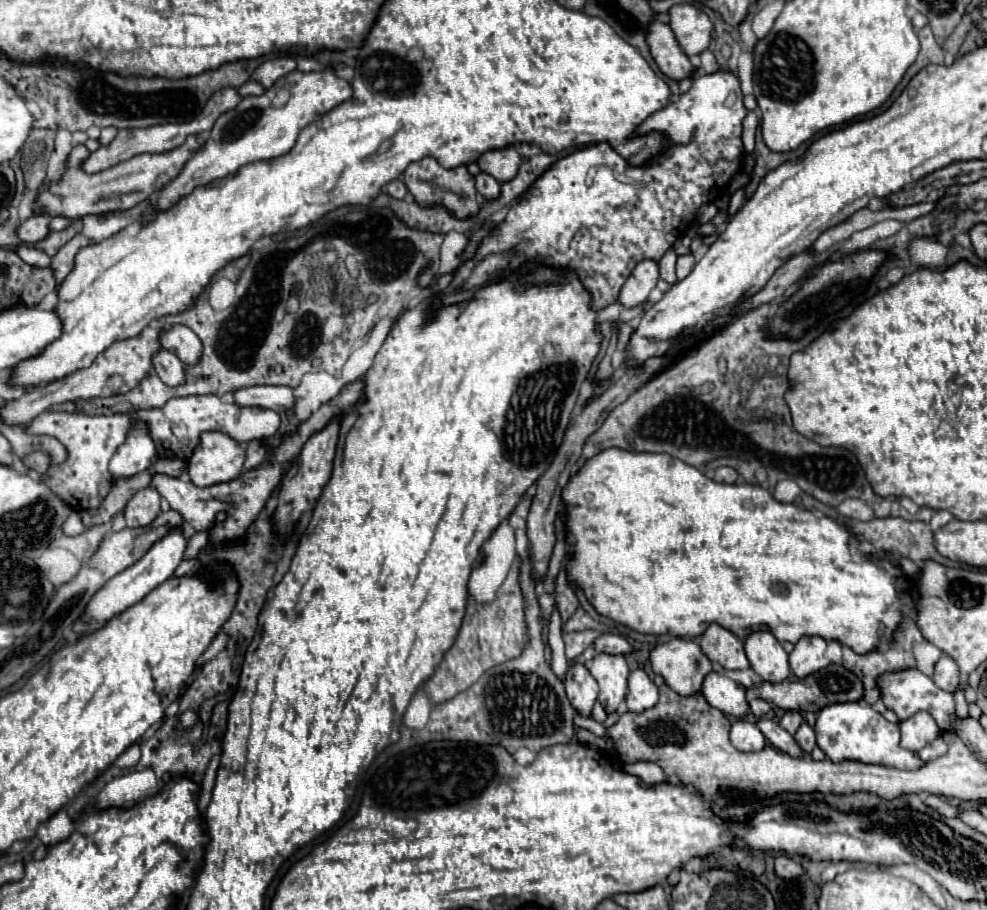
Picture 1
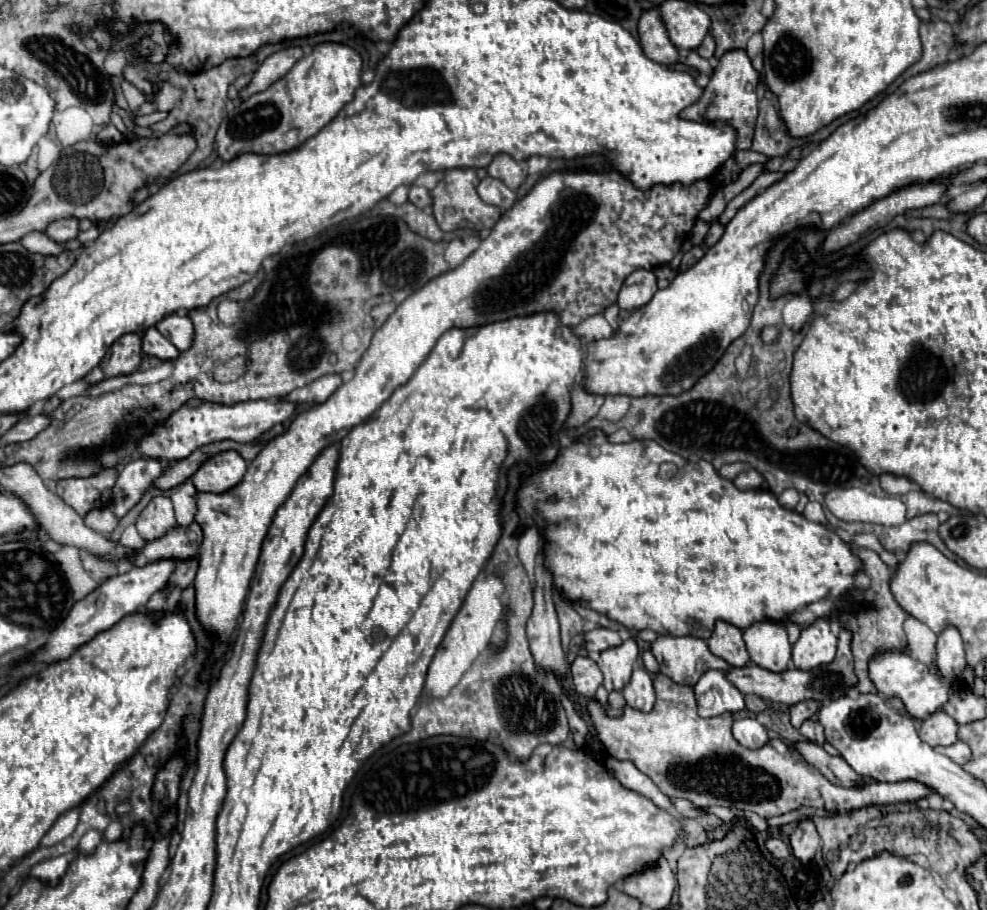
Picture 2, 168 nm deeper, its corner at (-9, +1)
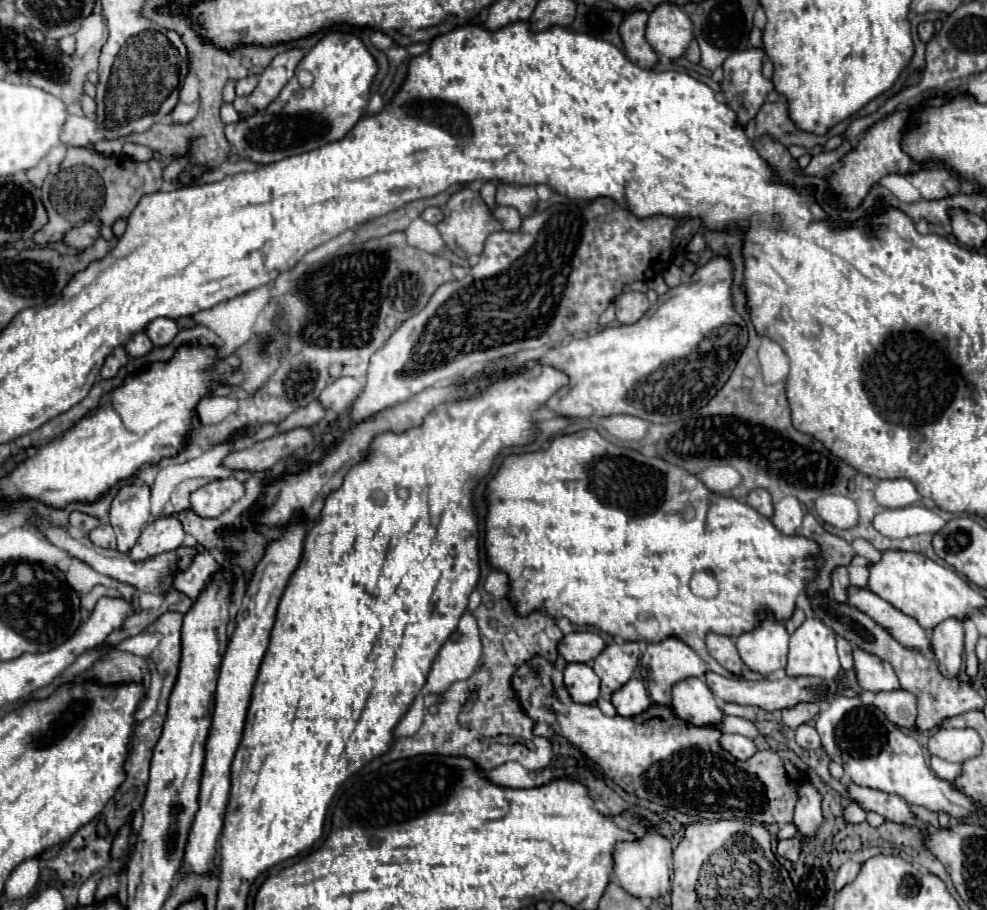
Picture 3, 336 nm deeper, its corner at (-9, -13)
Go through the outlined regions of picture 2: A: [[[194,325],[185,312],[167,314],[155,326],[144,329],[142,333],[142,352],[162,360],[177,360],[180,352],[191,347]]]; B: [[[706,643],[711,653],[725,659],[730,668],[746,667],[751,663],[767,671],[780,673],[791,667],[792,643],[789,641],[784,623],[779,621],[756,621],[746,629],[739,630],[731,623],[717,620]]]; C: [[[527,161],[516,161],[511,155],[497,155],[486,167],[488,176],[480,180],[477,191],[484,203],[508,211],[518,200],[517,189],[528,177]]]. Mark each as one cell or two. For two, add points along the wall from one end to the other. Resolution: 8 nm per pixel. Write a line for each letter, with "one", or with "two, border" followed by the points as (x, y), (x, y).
A: two, border (154, 327), (167, 339), (180, 351)
B: two, border (742, 630), (742, 638), (750, 662)
C: two, border (488, 176), (490, 175), (502, 180), (515, 191)

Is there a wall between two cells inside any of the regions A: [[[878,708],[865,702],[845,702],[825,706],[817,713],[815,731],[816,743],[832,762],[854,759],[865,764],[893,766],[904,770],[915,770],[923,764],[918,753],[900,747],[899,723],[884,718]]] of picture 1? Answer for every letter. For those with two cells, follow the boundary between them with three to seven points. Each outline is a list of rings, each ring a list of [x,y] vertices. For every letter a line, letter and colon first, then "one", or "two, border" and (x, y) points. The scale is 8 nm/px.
A: one

